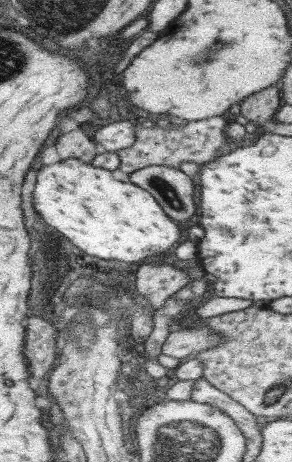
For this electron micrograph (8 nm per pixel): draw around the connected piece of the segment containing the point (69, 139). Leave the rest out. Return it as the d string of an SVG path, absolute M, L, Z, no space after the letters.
M81 129L58 134L54 147L61 160L73 157L90 164L99 152L99 146Z

